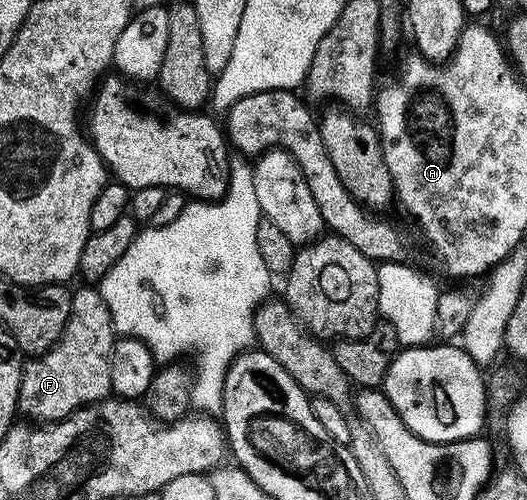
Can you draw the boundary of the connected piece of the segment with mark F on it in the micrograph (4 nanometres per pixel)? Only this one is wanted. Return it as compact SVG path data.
M84 286L88 287L72 291L70 317L60 340L45 355L29 358L24 364L19 406L29 420L44 425L58 423L80 407L101 403L113 394L110 369L118 336L116 326L112 324L112 308L106 305L95 286Z

